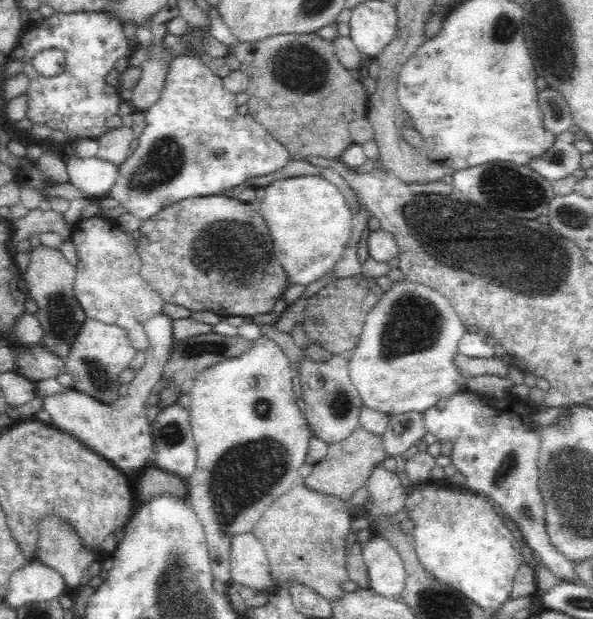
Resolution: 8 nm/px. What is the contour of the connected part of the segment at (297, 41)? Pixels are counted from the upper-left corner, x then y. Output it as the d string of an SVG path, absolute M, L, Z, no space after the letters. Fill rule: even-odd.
M317 32L309 34L279 34L260 39L256 42L237 42L229 47L229 54L240 63L239 70L248 75L251 95L248 101L248 113L281 144L287 148L290 156L301 156L306 160L309 155L338 159L346 147L353 144L348 125L354 119L368 113L368 93L358 79L354 79L338 60L333 42L323 39ZM289 105L293 111L287 115Z

